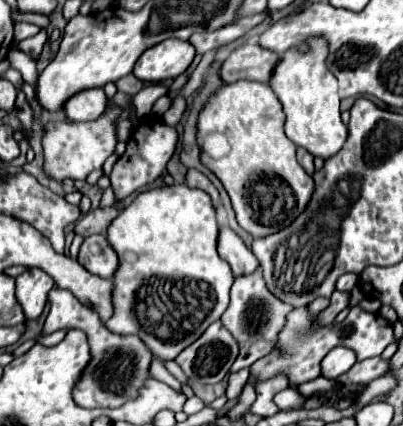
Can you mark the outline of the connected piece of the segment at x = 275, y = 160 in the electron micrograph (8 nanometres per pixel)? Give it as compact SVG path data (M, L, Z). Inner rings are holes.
M239 80L233 84L223 84L209 96L205 106L199 112L197 120L197 144L201 148L201 164L205 164L225 186L233 210L237 214L237 222L243 230L247 230L251 236L269 236L275 228L263 228L261 220L255 220L253 208L249 202L249 194L245 190L249 188L249 182L253 180L253 174L267 174L267 176L279 176L285 180L295 196L295 206L285 208L271 208L273 218L277 218L281 224L289 224L299 212L303 212L305 204L309 202L309 196L313 194L313 178L301 168L301 164L295 158L297 146L285 136L283 132L285 124L285 112L271 90L269 84L255 82L255 80Z

